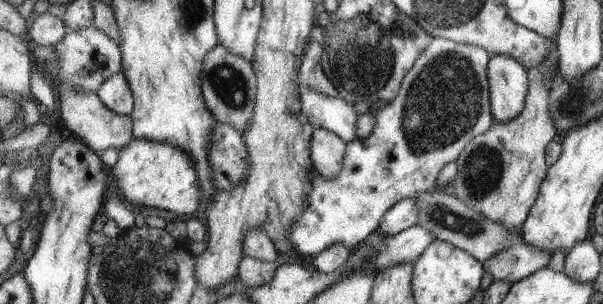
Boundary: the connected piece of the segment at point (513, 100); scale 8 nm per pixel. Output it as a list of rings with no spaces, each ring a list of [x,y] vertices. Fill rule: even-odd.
[[[497,54],[488,65],[494,121],[509,124],[526,108],[530,92],[528,69],[513,56]]]

